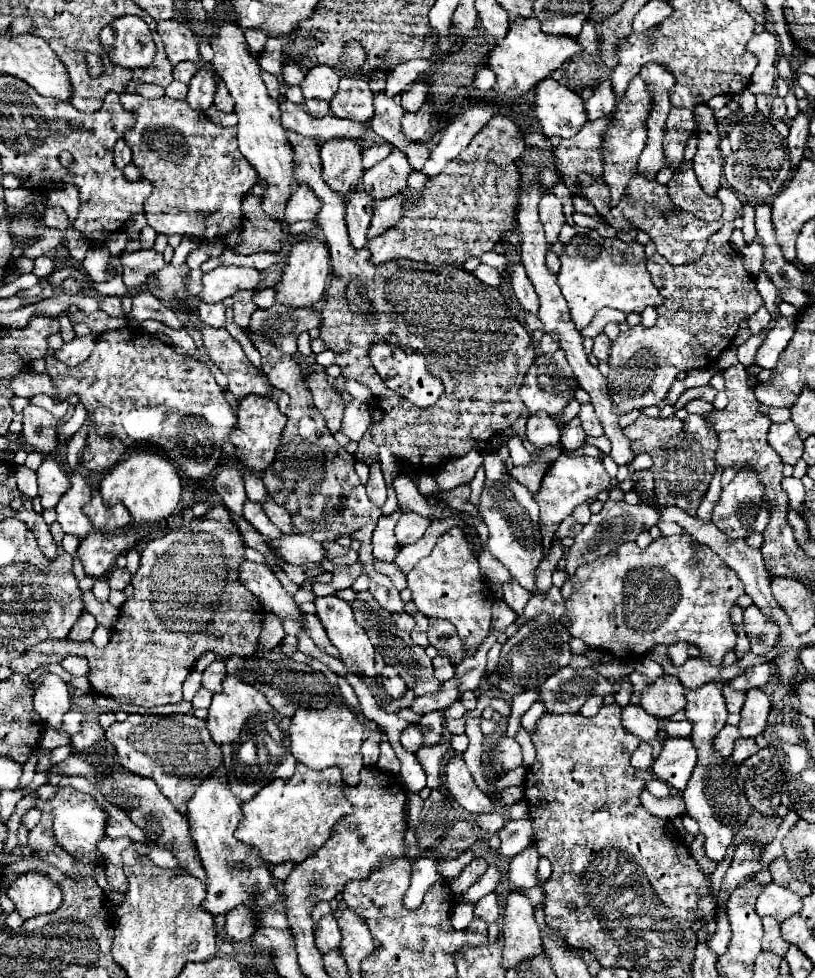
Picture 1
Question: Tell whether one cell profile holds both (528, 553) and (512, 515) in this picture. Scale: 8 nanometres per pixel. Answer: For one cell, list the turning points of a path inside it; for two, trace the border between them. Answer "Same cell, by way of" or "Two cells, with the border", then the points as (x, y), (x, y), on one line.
Same cell, by way of (520, 534)

